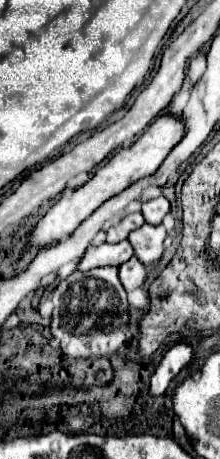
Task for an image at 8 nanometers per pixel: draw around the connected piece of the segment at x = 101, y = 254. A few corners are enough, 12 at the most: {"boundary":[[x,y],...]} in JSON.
{"boundary":[[128,240],[88,246],[80,272],[122,266],[134,256]]}

